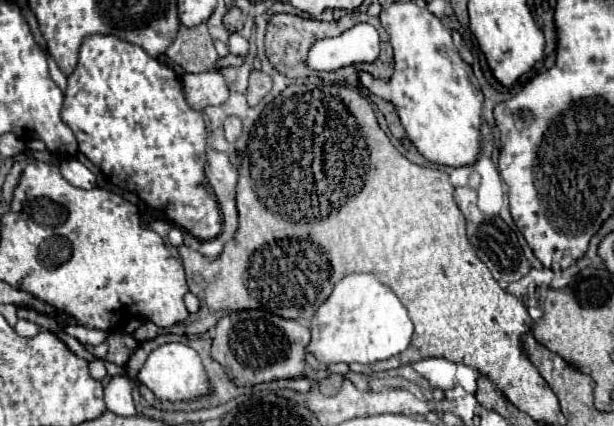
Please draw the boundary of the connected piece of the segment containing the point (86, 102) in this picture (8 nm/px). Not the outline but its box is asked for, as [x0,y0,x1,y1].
[61,35,223,241]

